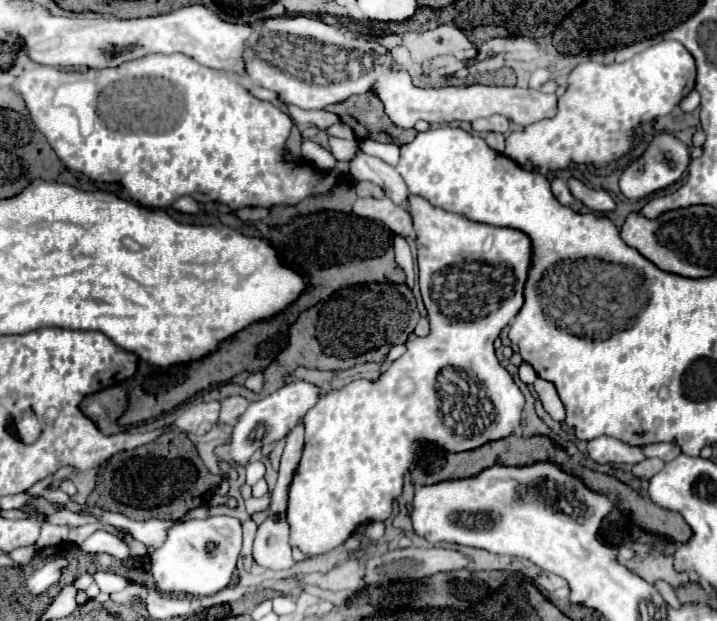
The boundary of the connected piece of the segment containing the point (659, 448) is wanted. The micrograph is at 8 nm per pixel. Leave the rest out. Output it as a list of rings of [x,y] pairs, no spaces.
[[[649,444],[649,446],[643,446],[643,450],[647,456],[657,456],[663,462],[669,462],[671,458],[675,458],[681,452],[677,444]]]

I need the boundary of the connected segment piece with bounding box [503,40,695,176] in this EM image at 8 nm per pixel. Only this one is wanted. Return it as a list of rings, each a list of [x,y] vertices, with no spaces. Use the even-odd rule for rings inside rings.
[[[663,40],[639,54],[635,54],[627,62],[581,62],[577,64],[569,78],[567,90],[557,100],[557,114],[553,118],[545,118],[527,126],[525,130],[511,132],[505,138],[505,156],[517,162],[521,168],[531,164],[535,172],[547,176],[553,170],[567,170],[571,160],[575,164],[593,164],[595,168],[605,168],[615,160],[625,158],[635,142],[635,128],[653,118],[653,112],[671,112],[679,106],[679,102],[691,92],[695,86],[695,60],[685,50],[685,46],[677,40]]]

